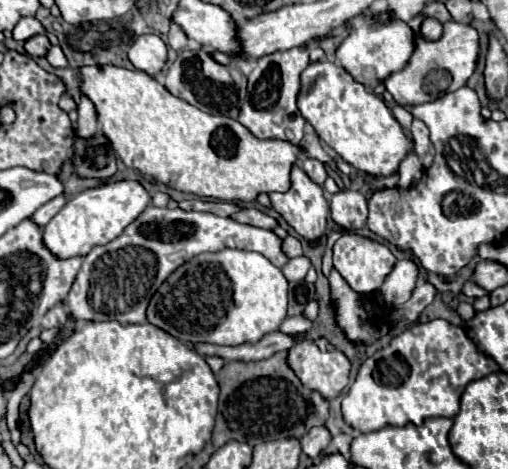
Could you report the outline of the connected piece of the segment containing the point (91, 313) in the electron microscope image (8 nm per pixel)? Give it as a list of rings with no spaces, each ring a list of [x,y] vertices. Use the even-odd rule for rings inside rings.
[[[149,206],[133,224],[129,224],[119,238],[105,246],[95,246],[83,260],[83,266],[73,282],[67,304],[75,320],[117,320],[121,324],[141,324],[147,322],[145,310],[149,306],[151,294],[175,272],[187,258],[203,252],[219,252],[225,248],[253,250],[263,254],[269,262],[283,268],[289,256],[281,250],[283,238],[273,230],[255,228],[241,224],[231,216],[219,218],[207,212],[185,212]],[[169,254],[179,254],[171,260]]]

